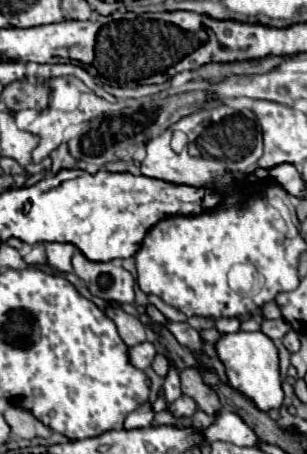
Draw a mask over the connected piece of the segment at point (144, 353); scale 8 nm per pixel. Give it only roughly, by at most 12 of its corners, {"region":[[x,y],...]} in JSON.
{"region":[[138,344],[130,352],[136,368],[150,368],[156,356],[154,344]]}

